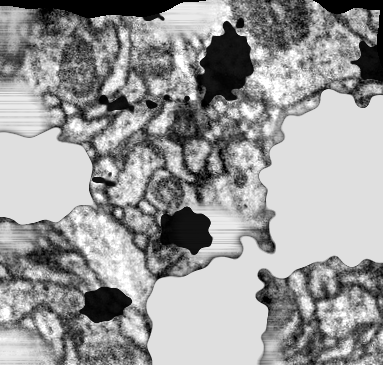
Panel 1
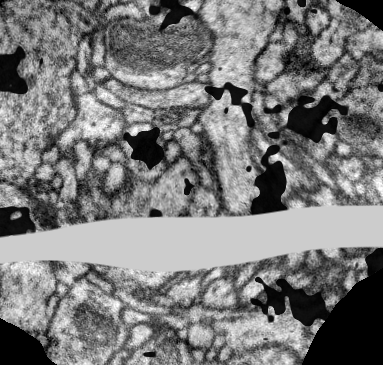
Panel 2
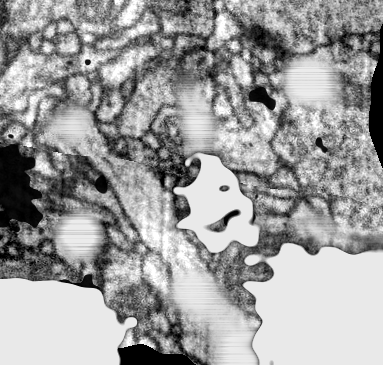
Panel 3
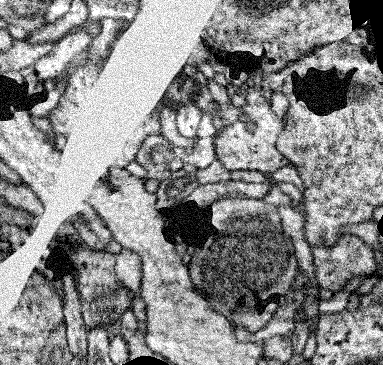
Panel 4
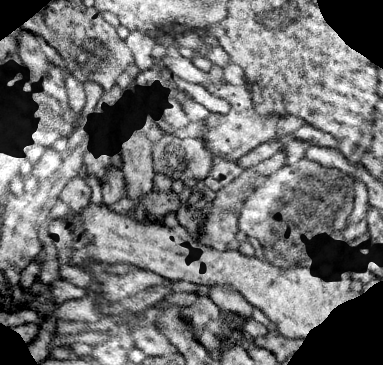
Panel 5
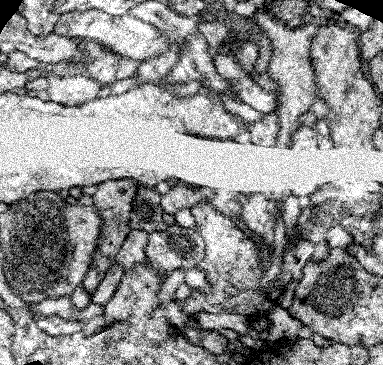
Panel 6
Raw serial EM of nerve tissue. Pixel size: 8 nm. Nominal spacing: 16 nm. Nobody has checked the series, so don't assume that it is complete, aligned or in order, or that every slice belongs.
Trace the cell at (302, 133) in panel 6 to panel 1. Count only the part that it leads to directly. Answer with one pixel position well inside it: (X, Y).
(53, 117)

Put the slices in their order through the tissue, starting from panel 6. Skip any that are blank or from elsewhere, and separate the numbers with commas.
6, 2, 5, 3, 4, 1

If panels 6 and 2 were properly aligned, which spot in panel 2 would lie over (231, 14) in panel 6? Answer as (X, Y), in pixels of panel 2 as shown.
(346, 264)

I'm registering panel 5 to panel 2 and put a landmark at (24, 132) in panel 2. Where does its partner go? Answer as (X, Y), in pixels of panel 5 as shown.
(267, 60)

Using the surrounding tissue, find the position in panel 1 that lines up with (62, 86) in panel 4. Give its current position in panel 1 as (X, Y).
(119, 161)

